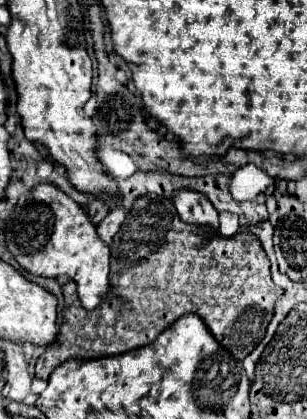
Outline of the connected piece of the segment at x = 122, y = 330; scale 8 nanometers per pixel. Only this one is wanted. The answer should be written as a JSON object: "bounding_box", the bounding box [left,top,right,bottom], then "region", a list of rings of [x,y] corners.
{"bounding_box":[35,196,283,378],"region":[[[141,196],[139,200],[135,200],[111,244],[111,294],[107,294],[107,300],[89,314],[79,314],[79,310],[75,310],[75,282],[69,280],[63,286],[65,320],[61,324],[57,340],[39,356],[35,374],[37,378],[49,378],[51,356],[55,356],[61,364],[69,358],[101,358],[147,346],[167,326],[189,312],[201,316],[211,334],[221,342],[221,346],[235,354],[237,360],[243,360],[263,340],[273,316],[275,302],[281,294],[283,290],[277,288],[271,280],[269,258],[255,236],[245,242],[241,242],[241,234],[235,234],[231,238],[213,234],[211,238],[207,238],[203,226],[183,224],[179,220],[169,198],[151,200],[147,196]]]}

